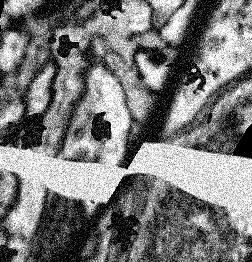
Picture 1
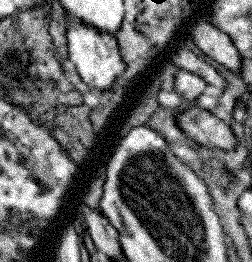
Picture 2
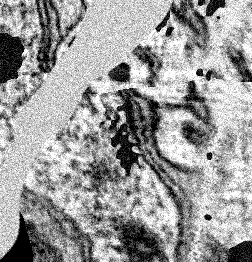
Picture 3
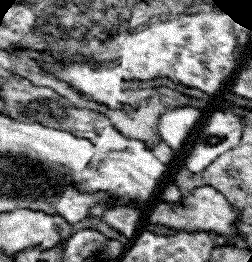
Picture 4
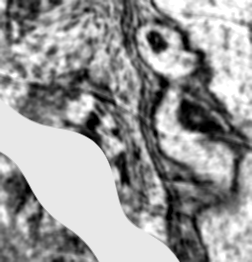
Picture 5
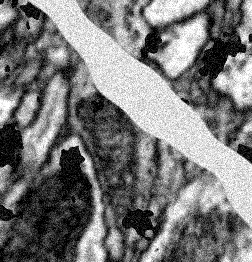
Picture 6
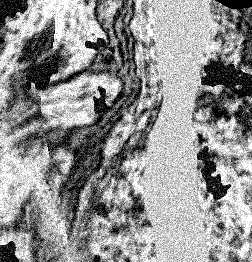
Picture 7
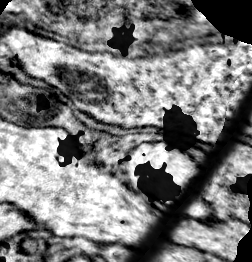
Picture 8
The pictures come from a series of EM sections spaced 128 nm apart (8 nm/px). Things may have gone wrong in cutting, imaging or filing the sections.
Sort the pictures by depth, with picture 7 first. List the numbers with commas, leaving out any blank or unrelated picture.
7, 5, 3, 8, 4, 1, 6, 2

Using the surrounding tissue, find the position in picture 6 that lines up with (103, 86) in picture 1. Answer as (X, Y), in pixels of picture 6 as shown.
(69, 119)

